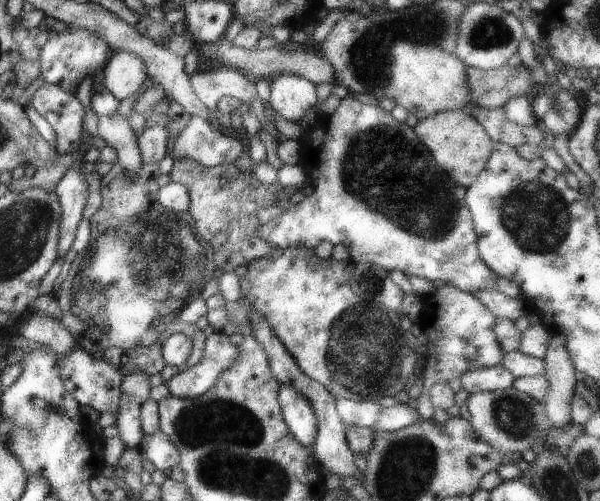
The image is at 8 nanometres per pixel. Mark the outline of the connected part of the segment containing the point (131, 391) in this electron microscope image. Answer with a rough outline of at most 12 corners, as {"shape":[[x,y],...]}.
{"shape":[[149,376],[122,380],[116,427],[125,448],[145,434],[141,408],[151,399]]}

